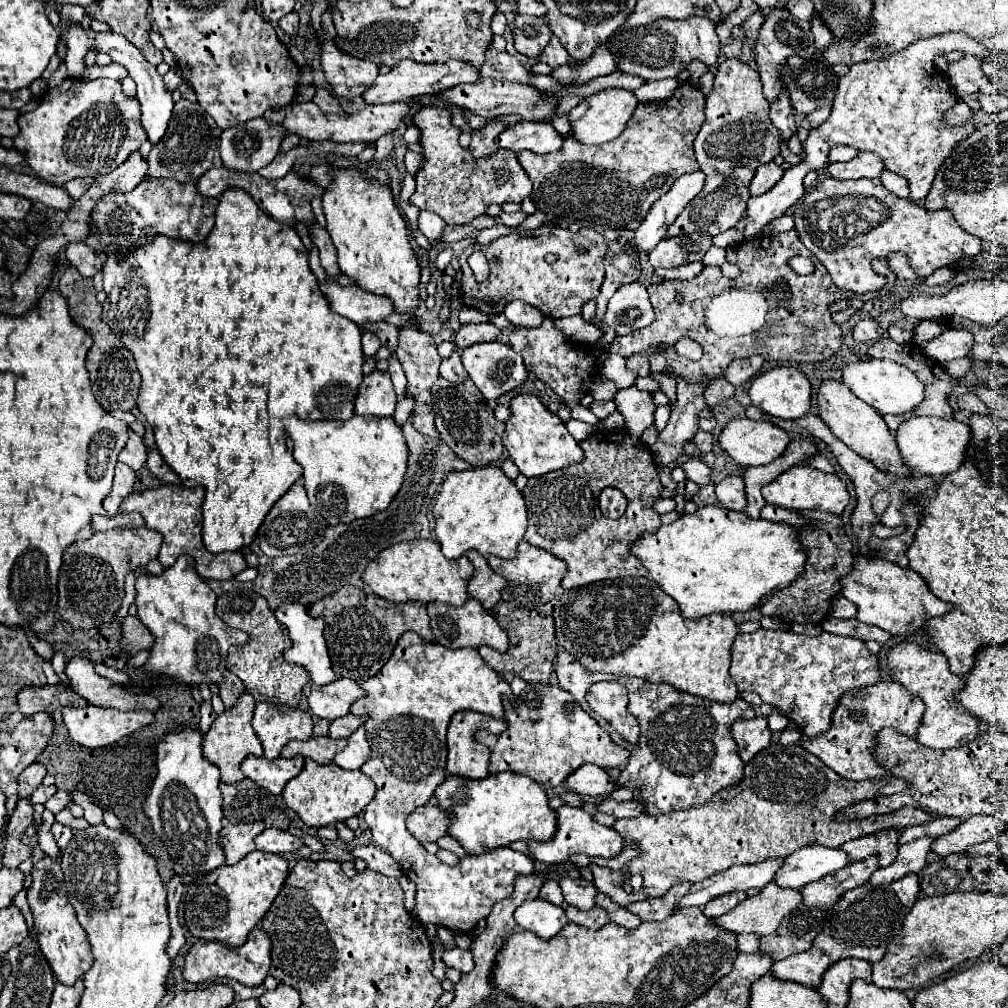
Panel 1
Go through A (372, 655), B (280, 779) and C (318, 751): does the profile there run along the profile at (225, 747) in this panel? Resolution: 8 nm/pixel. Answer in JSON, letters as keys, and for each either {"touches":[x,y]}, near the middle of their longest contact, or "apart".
{"A":"apart","B":{"touches":[244,759]},"C":"apart"}

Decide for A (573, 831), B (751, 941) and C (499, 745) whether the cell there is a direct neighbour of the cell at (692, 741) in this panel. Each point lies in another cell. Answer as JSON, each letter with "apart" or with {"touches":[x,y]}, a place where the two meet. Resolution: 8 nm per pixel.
{"A":"apart","B":"apart","C":{"touches":[599,725]}}

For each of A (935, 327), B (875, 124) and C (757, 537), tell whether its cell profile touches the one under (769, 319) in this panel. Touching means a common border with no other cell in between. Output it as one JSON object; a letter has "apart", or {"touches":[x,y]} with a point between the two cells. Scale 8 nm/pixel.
{"A":"apart","B":{"touches":[755,236]},"C":"apart"}

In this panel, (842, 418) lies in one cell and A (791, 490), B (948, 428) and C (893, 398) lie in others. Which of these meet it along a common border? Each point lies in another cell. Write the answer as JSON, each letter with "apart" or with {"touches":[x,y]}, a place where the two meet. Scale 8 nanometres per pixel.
{"A":"apart","B":{"touches":[899,454]},"C":{"touches":[859,397]}}

